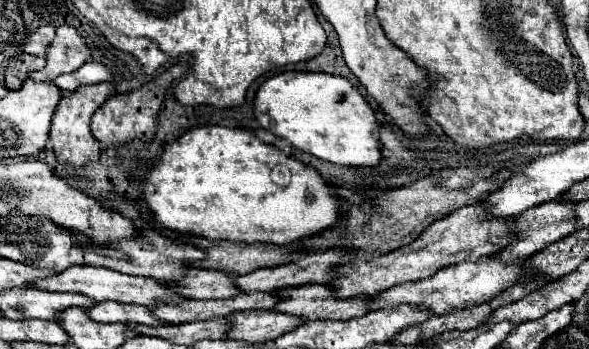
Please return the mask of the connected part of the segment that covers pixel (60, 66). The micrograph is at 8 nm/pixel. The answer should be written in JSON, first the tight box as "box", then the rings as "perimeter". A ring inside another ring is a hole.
{"box":[28,26,90,82],"perimeter":[[[58,26],[52,44],[46,50],[46,66],[30,72],[28,76],[36,82],[52,82],[64,72],[78,70],[90,58],[88,46],[82,42],[72,26]]]}

